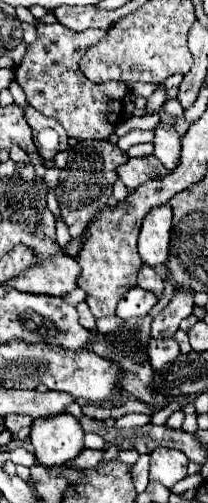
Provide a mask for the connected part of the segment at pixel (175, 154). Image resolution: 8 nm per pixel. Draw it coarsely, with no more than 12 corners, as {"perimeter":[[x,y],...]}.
{"perimeter":[[171,124],[153,128],[159,162],[173,170],[181,136]]}

